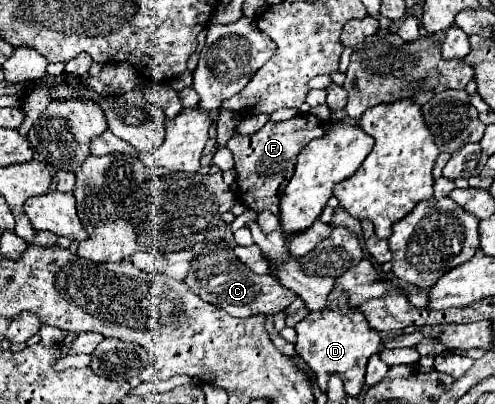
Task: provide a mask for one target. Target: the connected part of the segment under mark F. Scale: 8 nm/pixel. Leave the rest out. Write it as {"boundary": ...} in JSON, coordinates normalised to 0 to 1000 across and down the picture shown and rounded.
{"boundary":[[[602,282],[578,302],[541,302],[533,317],[525,317],[513,332],[473,332],[461,347],[461,366],[473,381],[473,401],[477,401],[477,450],[481,450],[481,470],[477,470],[477,490],[489,505],[501,505],[509,520],[525,525],[525,520],[549,520],[554,530],[562,530],[562,495],[566,480],[578,460],[578,450],[570,450],[562,460],[562,441],[537,441],[529,421],[594,421],[598,416],[598,391],[606,381],[606,371],[634,342],[651,337],[655,322],[655,302],[634,287],[634,282]]]}

